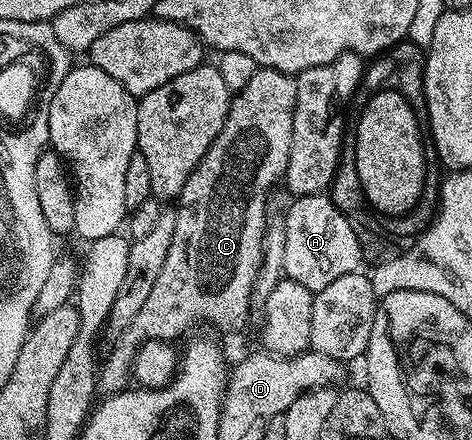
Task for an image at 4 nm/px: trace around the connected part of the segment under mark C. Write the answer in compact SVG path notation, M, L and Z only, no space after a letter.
M259 67L256 73L252 73L252 78L248 81L248 85L244 85L244 89L231 98L228 117L224 121L224 129L220 129L216 141L212 141L208 153L204 153L204 157L196 165L192 177L188 177L181 195L176 200L176 229L172 229L172 245L168 249L168 257L164 261L164 269L160 269L160 278L156 280L156 285L152 285L152 293L148 297L148 301L144 301L144 306L140 309L140 313L136 313L132 325L128 325L128 329L117 332L115 339L118 340L115 341L114 348L107 353L106 360L103 363L101 360L100 370L98 371L98 391L103 396L116 395L119 391L127 390L131 386L132 376L130 370L134 364L136 349L140 349L140 345L144 345L144 341L149 339L178 341L178 338L185 331L192 330L197 323L207 323L208 326L215 327L218 331L238 331L245 325L246 318L250 315L250 307L252 308L254 283L258 279L258 270L262 268L262 241L266 238L266 228L268 226L266 202L270 199L270 190L277 183L279 186L280 180L285 176L286 166L290 160L292 117L296 109L297 84L298 80L293 75L286 75L282 71L277 71L275 67Z

